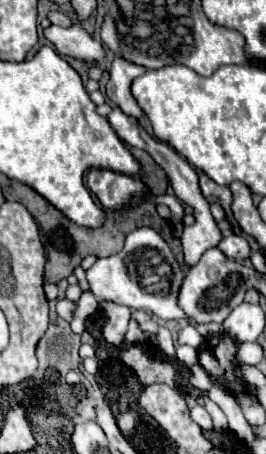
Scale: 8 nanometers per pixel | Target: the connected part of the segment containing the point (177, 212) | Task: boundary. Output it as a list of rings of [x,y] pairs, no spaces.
[[[169,194],[157,196],[155,202],[169,206],[169,210],[171,210],[171,222],[181,222],[183,220],[183,204],[181,204],[181,200],[177,196],[173,196],[173,198]]]

